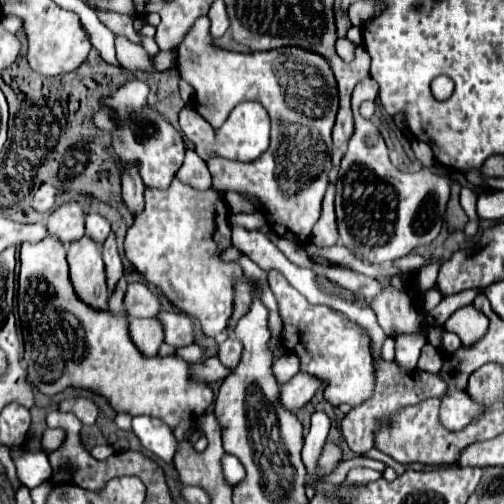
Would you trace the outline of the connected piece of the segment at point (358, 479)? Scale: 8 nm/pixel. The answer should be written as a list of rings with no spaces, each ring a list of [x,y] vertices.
[[[352,468],[352,470],[348,472],[346,482],[350,482],[350,484],[368,484],[368,482],[372,482],[372,480],[378,480],[380,476],[382,476],[380,472],[370,470],[370,468]]]

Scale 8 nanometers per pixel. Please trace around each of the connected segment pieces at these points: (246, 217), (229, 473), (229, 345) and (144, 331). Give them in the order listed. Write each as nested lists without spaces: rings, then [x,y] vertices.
[[[256,212],[256,214],[234,214],[234,216],[230,216],[230,224],[246,228],[246,230],[258,230],[260,226],[266,224],[266,220],[260,212]]]
[[[224,454],[222,468],[224,468],[224,476],[230,482],[230,486],[238,484],[244,478],[244,466],[238,462],[238,458],[234,458],[230,454]]]
[[[230,336],[226,338],[220,346],[218,346],[218,360],[226,366],[226,368],[236,368],[240,362],[240,354],[242,354],[242,344]]]
[[[130,318],[130,340],[136,344],[136,348],[144,356],[154,356],[160,348],[162,340],[162,324],[158,324],[158,318]]]

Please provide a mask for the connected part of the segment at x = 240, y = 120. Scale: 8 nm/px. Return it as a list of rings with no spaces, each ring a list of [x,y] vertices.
[[[258,102],[238,104],[218,130],[212,130],[212,126],[194,108],[184,106],[180,110],[180,128],[184,136],[194,144],[196,154],[204,162],[208,162],[214,156],[222,156],[238,162],[252,162],[266,150],[266,144],[270,144],[270,120],[266,116],[266,110]]]

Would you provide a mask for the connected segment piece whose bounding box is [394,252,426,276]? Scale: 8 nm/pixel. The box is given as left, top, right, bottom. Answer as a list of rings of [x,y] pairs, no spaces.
[[[412,252],[412,254],[408,254],[408,256],[404,256],[402,260],[396,260],[394,264],[396,264],[396,266],[400,266],[400,270],[402,270],[402,274],[408,274],[412,272],[412,276],[413,276],[415,273],[413,271],[419,269],[422,266],[422,264],[424,264],[424,262],[426,262],[426,260],[424,260],[422,256],[418,256],[418,254],[414,254],[414,252]]]

